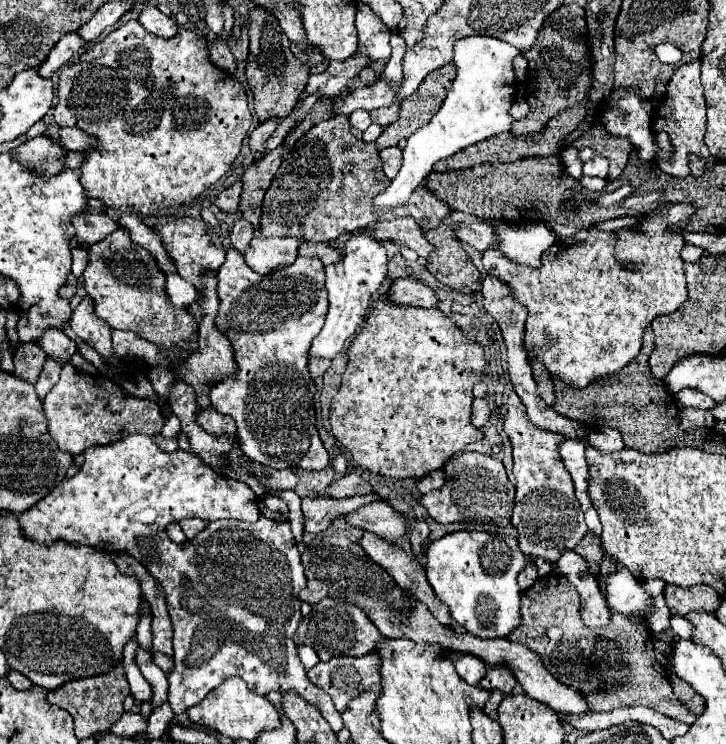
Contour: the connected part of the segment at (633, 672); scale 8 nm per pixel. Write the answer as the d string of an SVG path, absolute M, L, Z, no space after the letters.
M548 575L540 577L522 593L522 623L508 639L538 653L546 669L562 683L578 687L592 711L644 705L692 725L696 715L676 699L664 667L656 661L654 641L650 637L652 633L642 625L638 615L618 615L616 611L612 611L606 627L586 627L580 617L580 595L576 587L566 583L564 575Z

